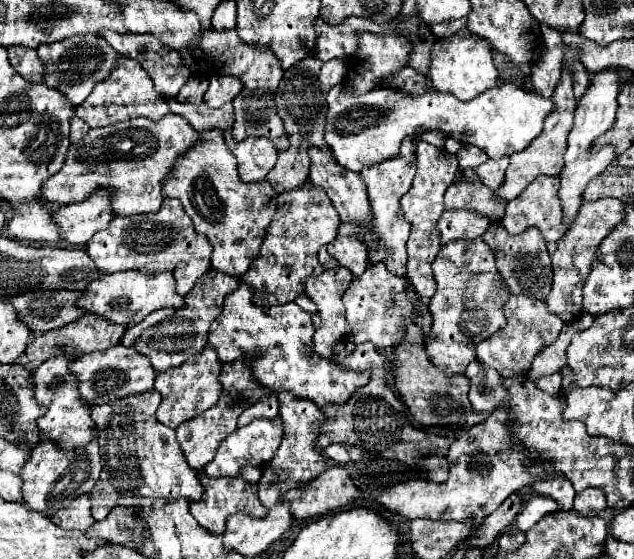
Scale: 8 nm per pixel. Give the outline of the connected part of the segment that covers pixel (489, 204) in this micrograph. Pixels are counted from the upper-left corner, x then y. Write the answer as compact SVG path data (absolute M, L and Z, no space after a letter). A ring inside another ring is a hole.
M461 169L445 193L445 209L475 209L491 219L503 217L505 205L485 187L473 169Z

